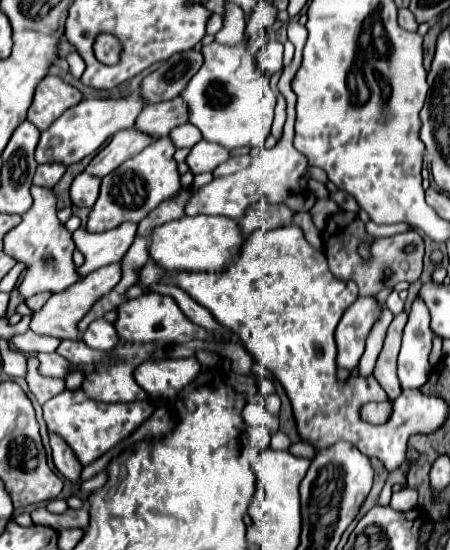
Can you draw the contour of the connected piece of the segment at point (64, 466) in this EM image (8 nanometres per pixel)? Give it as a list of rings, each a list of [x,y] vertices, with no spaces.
[[[50,433],[50,445],[52,445],[52,459],[54,459],[54,465],[56,469],[70,481],[78,481],[80,477],[80,471],[82,471],[82,465],[78,463],[74,451],[66,445],[66,441],[62,441],[58,435]]]

